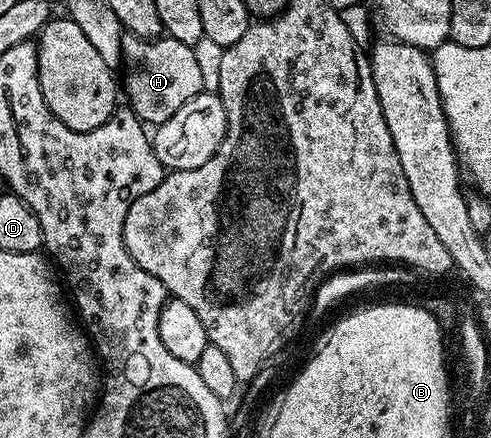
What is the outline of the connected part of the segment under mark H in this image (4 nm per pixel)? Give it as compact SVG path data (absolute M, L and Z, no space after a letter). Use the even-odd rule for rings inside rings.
M161 35L155 39L125 36L122 43L122 93L128 96L127 108L149 126L160 126L184 103L203 90L201 70L193 46ZM124 73L124 77L123 77Z

